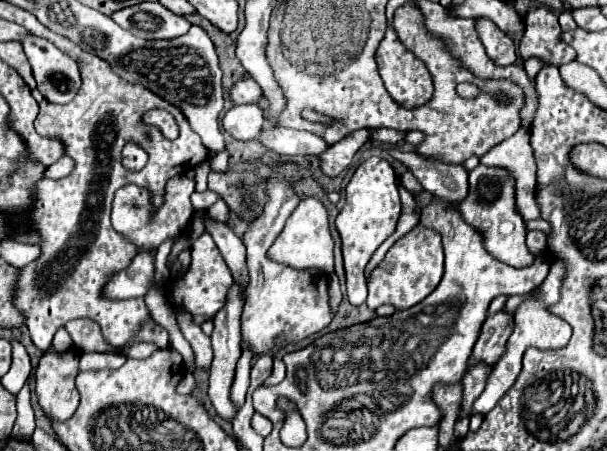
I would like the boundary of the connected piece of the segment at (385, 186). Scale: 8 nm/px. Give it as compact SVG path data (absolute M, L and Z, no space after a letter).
M366 159L350 179L346 187L346 205L336 217L336 229L342 239L342 255L346 269L346 295L352 305L362 305L366 301L364 269L374 251L396 231L396 223L402 213L402 203L392 175L394 171L386 159Z

